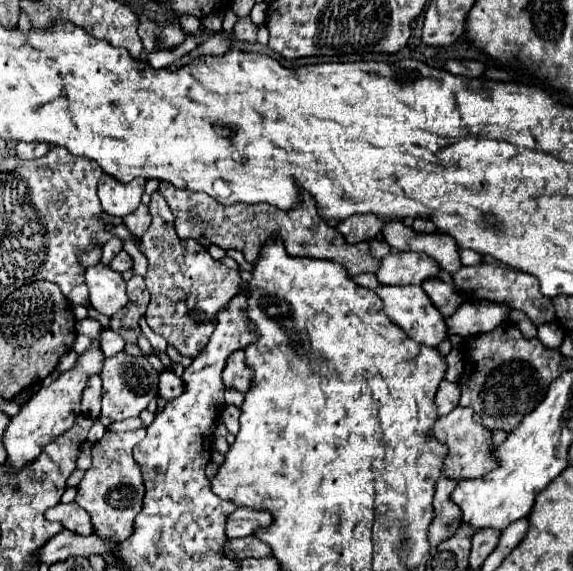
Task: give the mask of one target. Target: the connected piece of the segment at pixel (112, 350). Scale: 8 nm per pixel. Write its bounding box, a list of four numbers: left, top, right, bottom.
[100,328,124,356]

